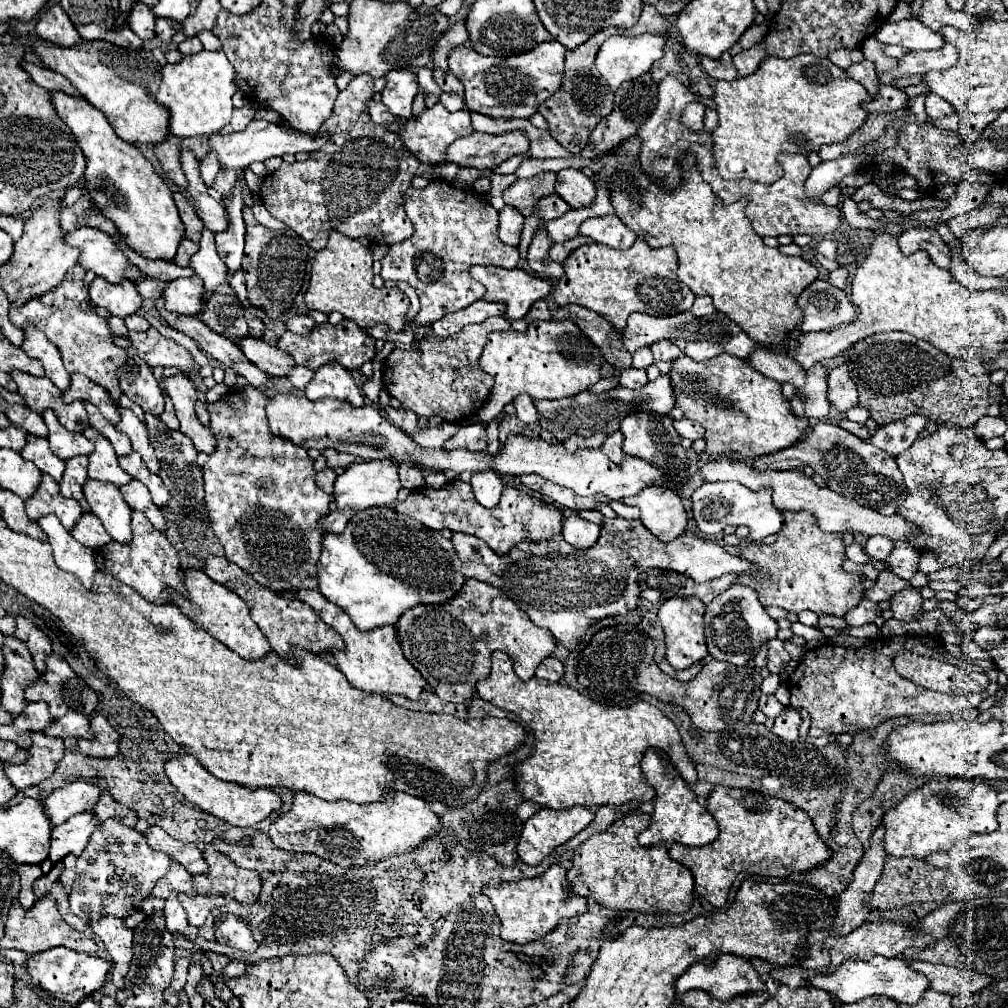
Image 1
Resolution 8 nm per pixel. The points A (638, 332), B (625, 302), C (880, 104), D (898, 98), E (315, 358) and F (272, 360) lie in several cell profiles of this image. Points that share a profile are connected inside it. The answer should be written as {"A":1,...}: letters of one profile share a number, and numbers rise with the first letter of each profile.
{"A":1,"B":2,"C":3,"D":3,"E":4,"F":5}

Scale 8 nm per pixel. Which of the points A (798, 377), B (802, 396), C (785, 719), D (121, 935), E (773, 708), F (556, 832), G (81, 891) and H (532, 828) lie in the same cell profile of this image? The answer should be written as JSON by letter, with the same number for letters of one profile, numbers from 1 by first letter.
{"A":1,"B":2,"C":3,"D":4,"E":5,"F":6,"G":7,"H":6}

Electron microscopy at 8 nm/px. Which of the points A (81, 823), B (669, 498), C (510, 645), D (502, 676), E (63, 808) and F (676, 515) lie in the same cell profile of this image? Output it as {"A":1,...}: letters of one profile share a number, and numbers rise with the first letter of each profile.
{"A":1,"B":2,"C":3,"D":4,"E":5,"F":2}

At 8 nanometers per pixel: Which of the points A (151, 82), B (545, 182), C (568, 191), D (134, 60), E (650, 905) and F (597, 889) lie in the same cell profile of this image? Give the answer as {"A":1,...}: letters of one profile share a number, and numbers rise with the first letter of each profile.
{"A":1,"B":2,"C":3,"D":1,"E":4,"F":4}

